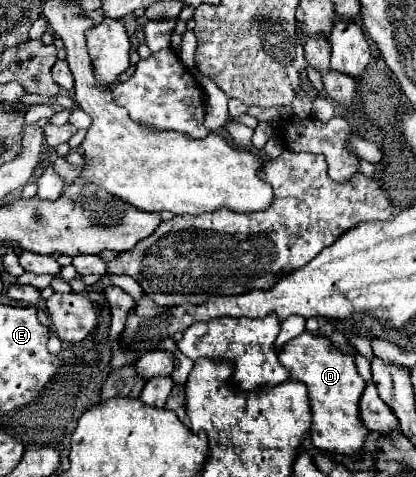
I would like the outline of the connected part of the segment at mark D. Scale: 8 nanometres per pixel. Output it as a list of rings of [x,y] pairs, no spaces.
[[[304,331],[300,337],[286,343],[284,349],[280,349],[280,363],[288,369],[290,377],[300,379],[308,387],[308,399],[312,409],[310,437],[314,447],[330,453],[360,453],[368,431],[362,425],[358,413],[358,401],[364,391],[364,379],[356,371],[354,357],[342,353],[330,341],[330,337],[312,335]]]

